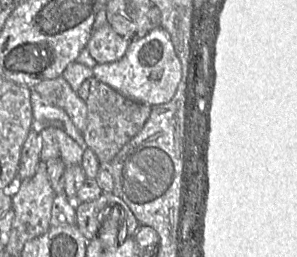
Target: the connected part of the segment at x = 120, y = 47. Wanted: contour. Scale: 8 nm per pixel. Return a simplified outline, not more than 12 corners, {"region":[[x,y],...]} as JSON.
{"region":[[108,23],[87,48],[98,64],[121,59],[130,41]]}

